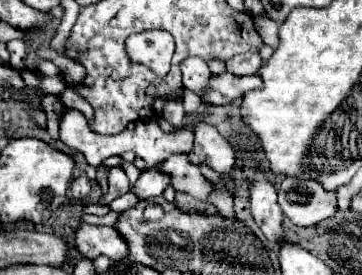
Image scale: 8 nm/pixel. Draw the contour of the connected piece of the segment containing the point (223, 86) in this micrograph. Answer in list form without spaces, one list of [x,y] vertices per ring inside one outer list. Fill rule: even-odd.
[[[218,73],[210,77],[210,87],[200,95],[202,103],[210,105],[228,105],[234,99],[242,97],[250,89],[258,89],[262,85],[262,79],[258,75],[254,77],[236,77],[232,73]]]

